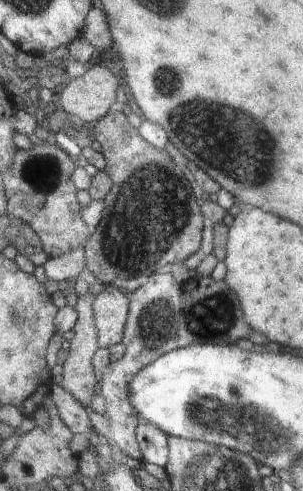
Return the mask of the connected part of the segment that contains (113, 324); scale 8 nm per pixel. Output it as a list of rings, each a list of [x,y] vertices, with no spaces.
[[[108,284],[96,296],[95,311],[103,348],[123,344],[129,317],[129,297],[119,287]]]

